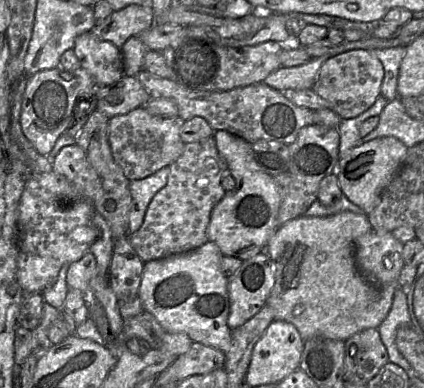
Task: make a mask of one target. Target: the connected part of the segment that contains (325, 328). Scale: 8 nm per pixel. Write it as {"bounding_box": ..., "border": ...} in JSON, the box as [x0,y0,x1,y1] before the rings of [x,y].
{"bounding_box":[266,211,397,342],"border":[[[350,211],[327,217],[302,216],[279,227],[268,242],[270,257],[276,270],[276,282],[266,304],[273,308],[274,320],[293,324],[304,341],[313,336],[324,336],[345,342],[362,330],[378,329],[390,311],[397,286],[374,285],[356,265],[355,241],[371,230],[367,215]]]}

